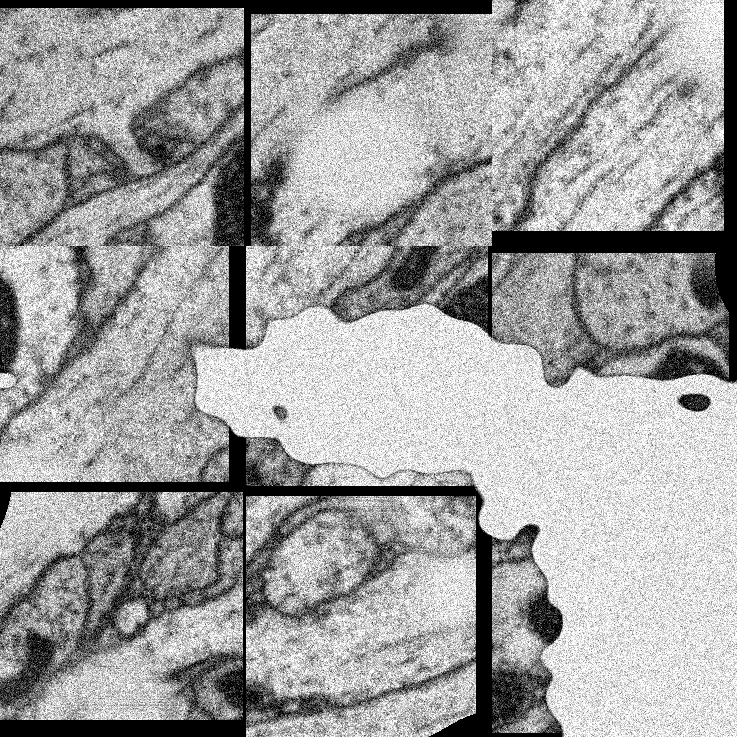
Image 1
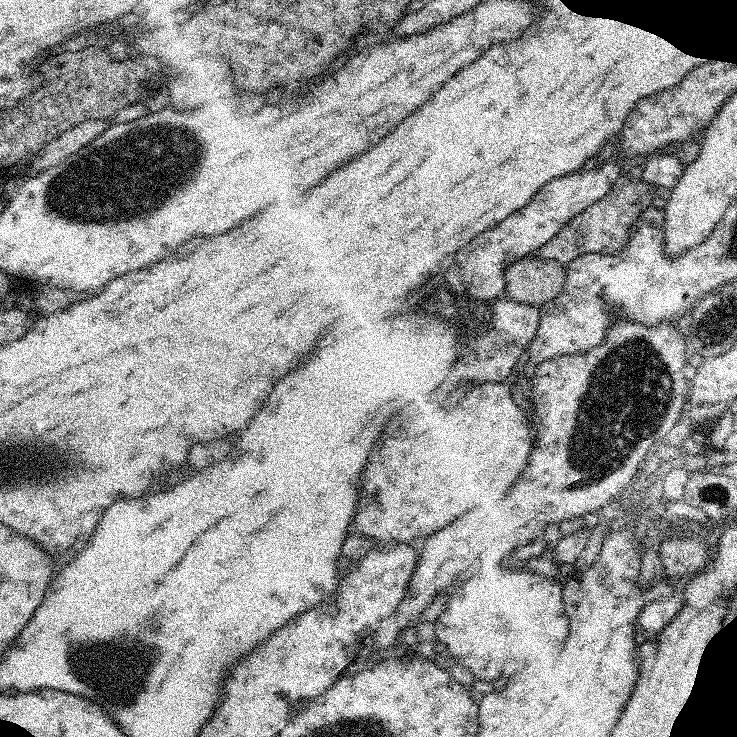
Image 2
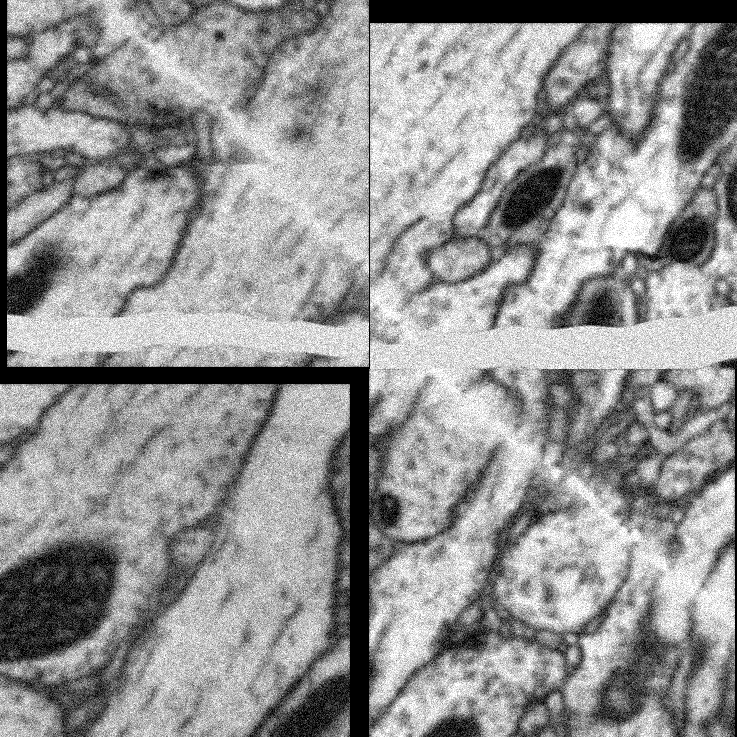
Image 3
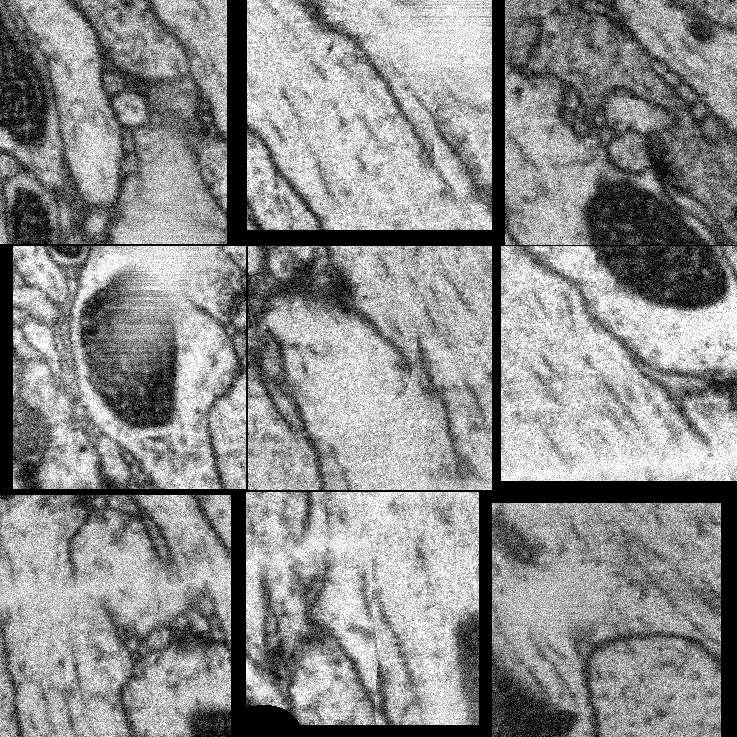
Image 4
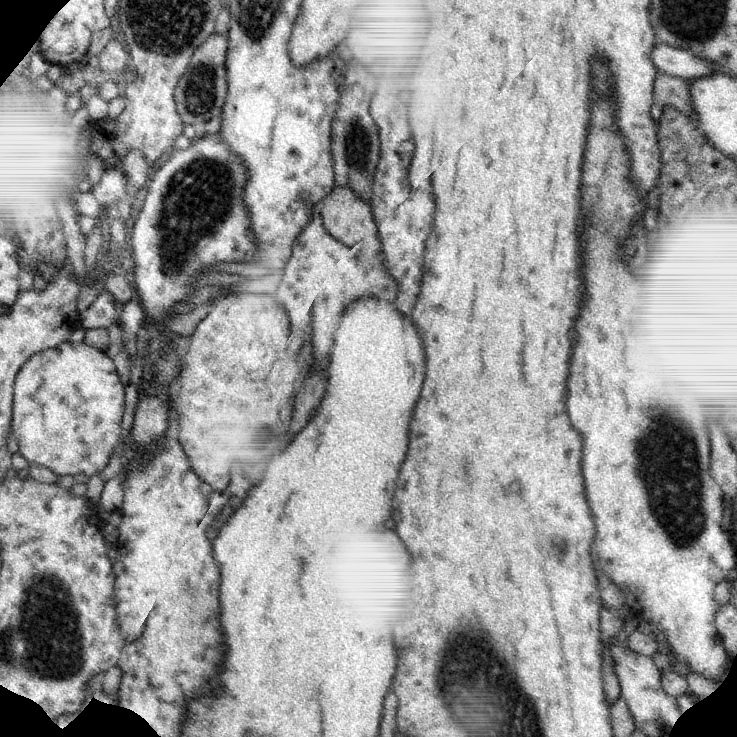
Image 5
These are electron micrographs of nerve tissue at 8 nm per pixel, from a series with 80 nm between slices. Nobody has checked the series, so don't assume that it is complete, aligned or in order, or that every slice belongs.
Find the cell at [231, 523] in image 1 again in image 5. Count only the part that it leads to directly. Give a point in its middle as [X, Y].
[349, 219]

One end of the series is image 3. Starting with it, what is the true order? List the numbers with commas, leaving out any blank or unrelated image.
3, 5, 2, 4, 1

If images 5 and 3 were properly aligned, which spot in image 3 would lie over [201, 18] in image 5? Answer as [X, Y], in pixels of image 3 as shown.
[733, 179]

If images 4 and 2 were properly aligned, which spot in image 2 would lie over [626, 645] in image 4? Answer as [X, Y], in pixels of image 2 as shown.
[32, 540]

